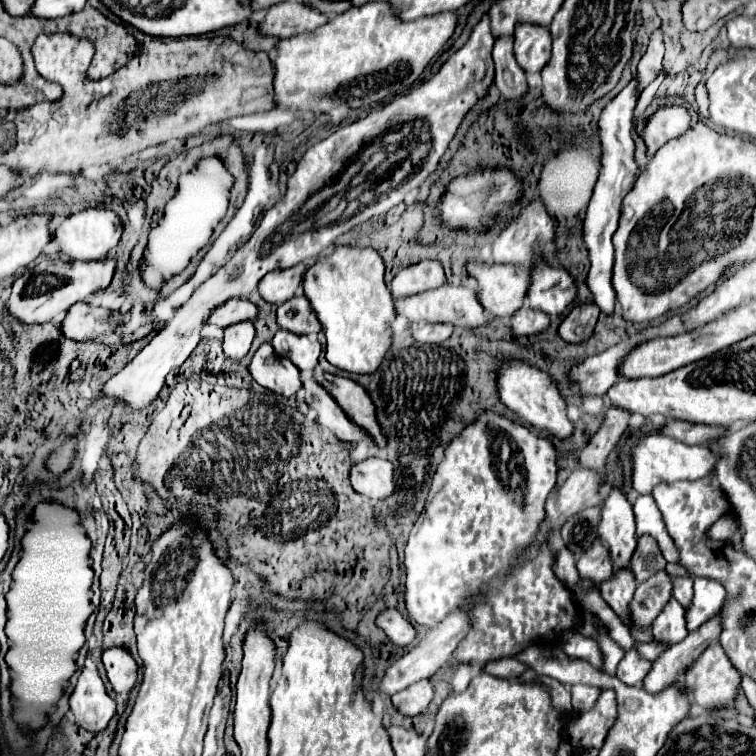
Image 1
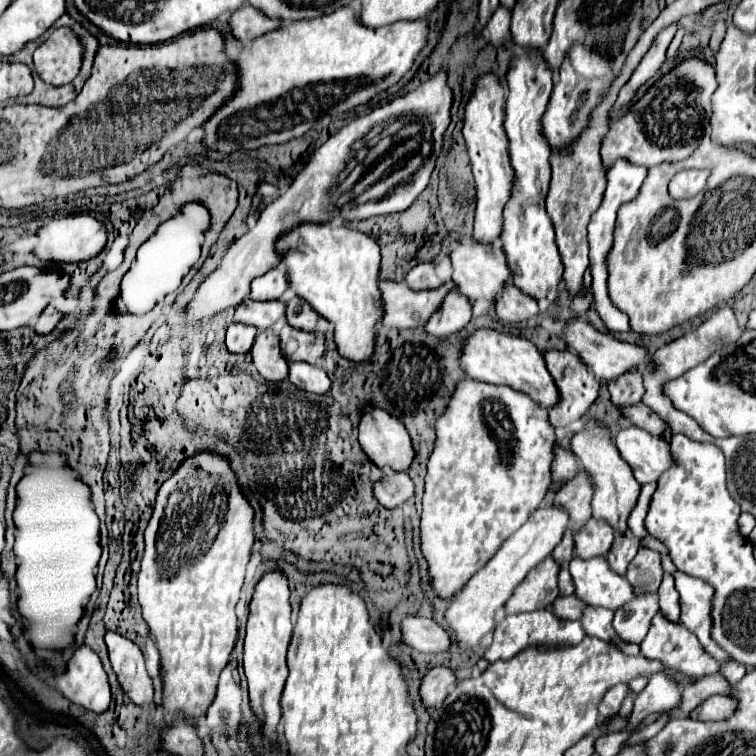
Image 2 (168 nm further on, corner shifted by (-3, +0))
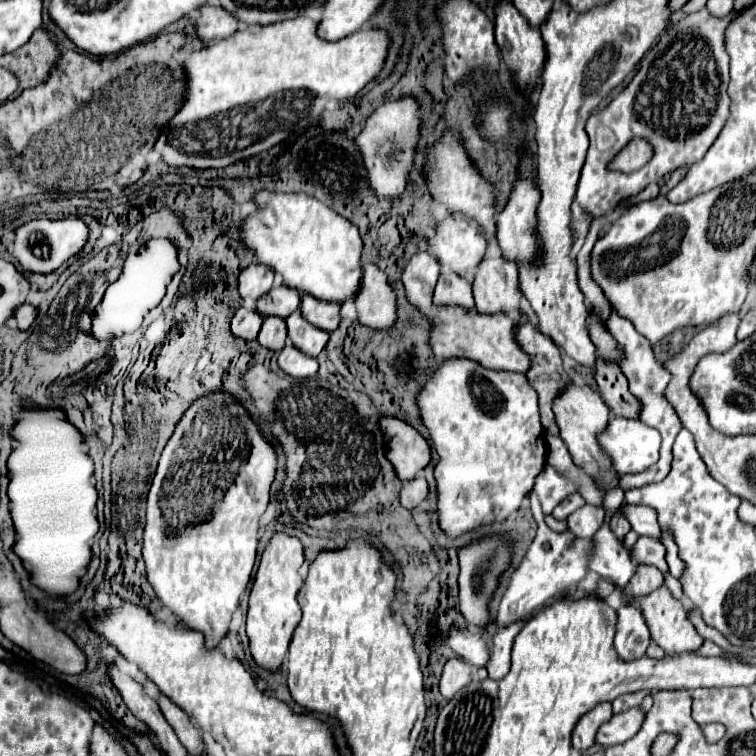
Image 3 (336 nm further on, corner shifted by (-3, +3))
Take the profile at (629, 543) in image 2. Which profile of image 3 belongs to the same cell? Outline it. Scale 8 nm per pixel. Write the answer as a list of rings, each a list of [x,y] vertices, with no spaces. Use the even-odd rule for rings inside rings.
[[[615,514],[613,518],[611,518],[611,522],[609,522],[609,526],[611,526],[611,530],[613,530],[613,534],[617,536],[617,540],[625,540],[625,536],[629,534],[629,530],[631,530],[631,524],[621,516],[621,514]]]

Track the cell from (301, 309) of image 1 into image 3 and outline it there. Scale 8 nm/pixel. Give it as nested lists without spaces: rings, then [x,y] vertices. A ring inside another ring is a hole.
[[[301,294],[299,312],[307,322],[325,332],[333,332],[339,326],[339,304],[327,304],[309,294]]]

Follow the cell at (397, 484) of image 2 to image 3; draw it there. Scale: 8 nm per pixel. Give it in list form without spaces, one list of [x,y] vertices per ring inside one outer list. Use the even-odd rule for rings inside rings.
[[[417,474],[415,478],[403,482],[403,490],[399,494],[401,506],[411,510],[411,508],[419,506],[425,498],[427,498],[427,482],[425,482],[423,474]]]

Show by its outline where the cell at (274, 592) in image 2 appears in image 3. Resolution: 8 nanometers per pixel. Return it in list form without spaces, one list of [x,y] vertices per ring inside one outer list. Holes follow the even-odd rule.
[[[277,534],[267,544],[259,570],[255,574],[255,582],[249,596],[249,612],[247,612],[247,636],[249,636],[249,652],[255,664],[267,672],[279,672],[283,666],[283,658],[289,650],[289,642],[293,638],[295,626],[301,620],[301,608],[297,604],[297,592],[303,586],[299,568],[303,564],[303,546],[297,538]]]

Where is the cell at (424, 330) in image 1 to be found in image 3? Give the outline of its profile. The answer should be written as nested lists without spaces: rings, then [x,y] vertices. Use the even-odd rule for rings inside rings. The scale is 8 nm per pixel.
[[[443,270],[435,288],[433,302],[435,306],[459,306],[465,310],[473,310],[475,300],[471,282],[465,278],[457,278],[457,274],[451,274],[449,270]]]

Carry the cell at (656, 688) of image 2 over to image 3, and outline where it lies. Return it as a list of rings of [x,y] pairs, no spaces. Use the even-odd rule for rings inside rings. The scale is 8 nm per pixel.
[[[629,708],[627,712],[619,712],[615,714],[607,724],[603,724],[599,728],[599,742],[601,746],[613,746],[613,744],[621,744],[627,742],[629,738],[633,738],[641,724],[645,720],[645,712],[641,708]]]

